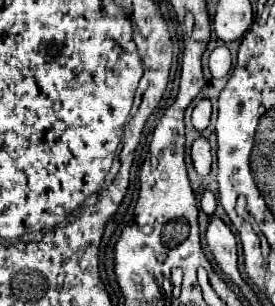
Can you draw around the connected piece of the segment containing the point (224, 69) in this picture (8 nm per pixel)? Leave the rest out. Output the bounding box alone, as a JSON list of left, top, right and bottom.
[209,45,231,78]

